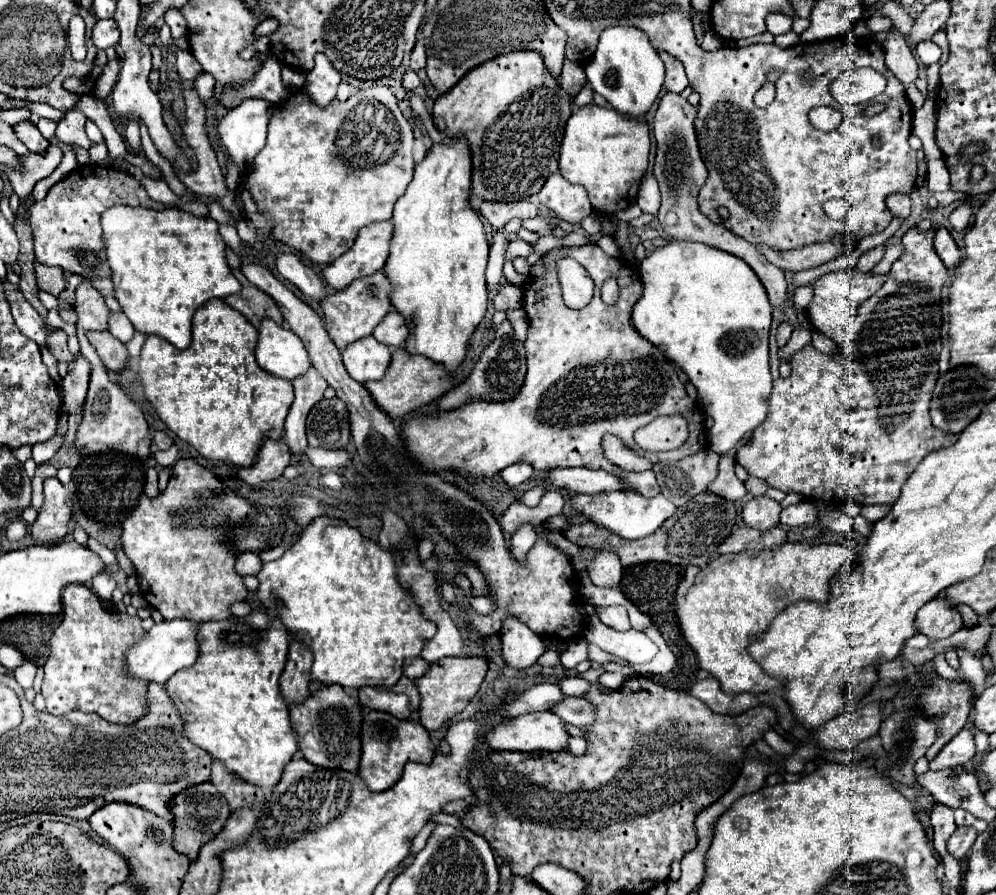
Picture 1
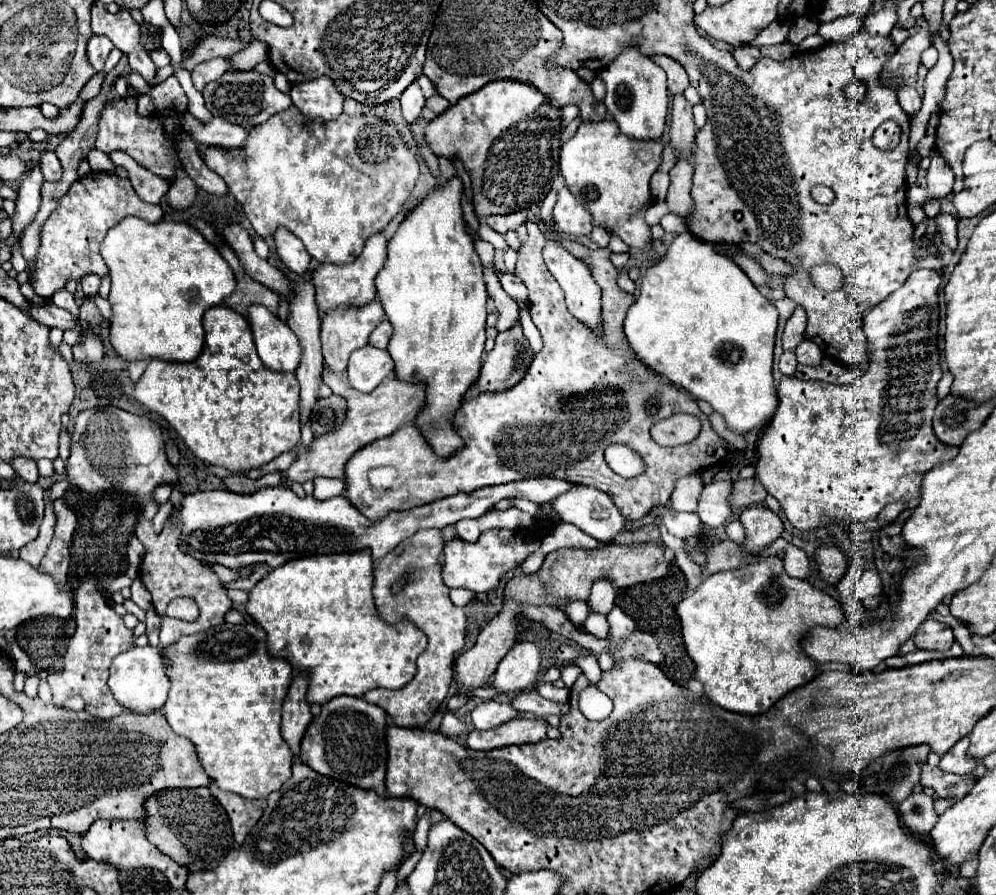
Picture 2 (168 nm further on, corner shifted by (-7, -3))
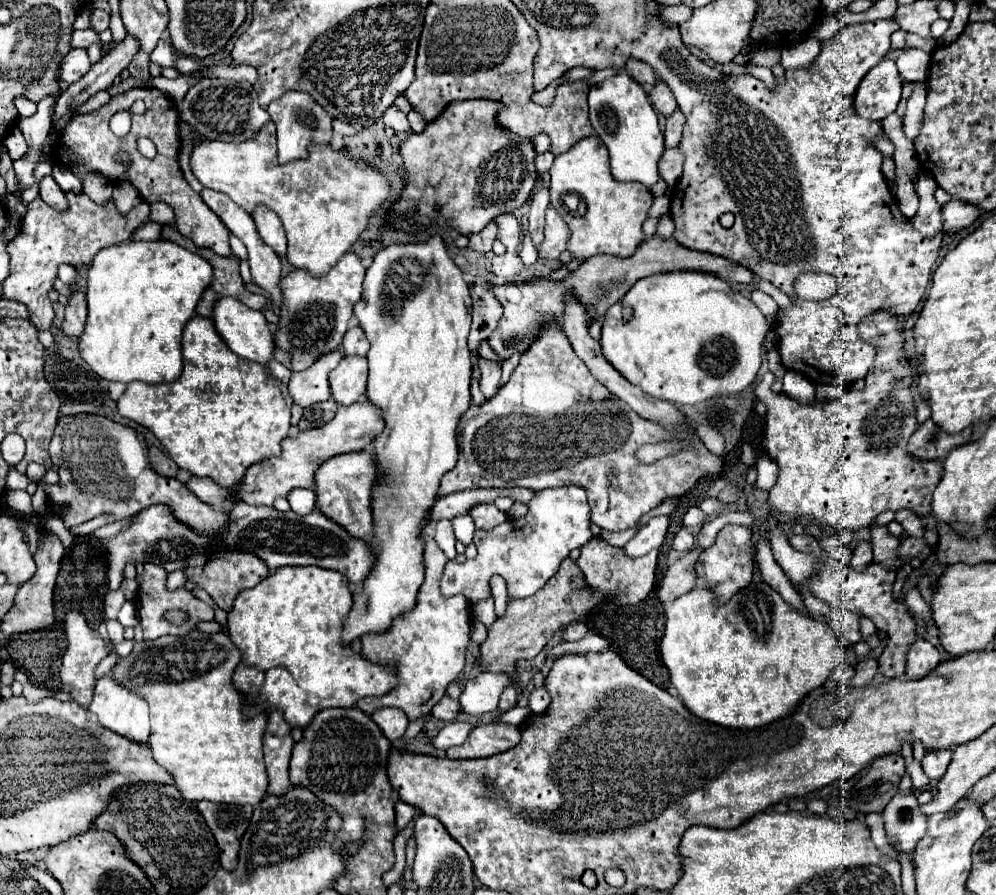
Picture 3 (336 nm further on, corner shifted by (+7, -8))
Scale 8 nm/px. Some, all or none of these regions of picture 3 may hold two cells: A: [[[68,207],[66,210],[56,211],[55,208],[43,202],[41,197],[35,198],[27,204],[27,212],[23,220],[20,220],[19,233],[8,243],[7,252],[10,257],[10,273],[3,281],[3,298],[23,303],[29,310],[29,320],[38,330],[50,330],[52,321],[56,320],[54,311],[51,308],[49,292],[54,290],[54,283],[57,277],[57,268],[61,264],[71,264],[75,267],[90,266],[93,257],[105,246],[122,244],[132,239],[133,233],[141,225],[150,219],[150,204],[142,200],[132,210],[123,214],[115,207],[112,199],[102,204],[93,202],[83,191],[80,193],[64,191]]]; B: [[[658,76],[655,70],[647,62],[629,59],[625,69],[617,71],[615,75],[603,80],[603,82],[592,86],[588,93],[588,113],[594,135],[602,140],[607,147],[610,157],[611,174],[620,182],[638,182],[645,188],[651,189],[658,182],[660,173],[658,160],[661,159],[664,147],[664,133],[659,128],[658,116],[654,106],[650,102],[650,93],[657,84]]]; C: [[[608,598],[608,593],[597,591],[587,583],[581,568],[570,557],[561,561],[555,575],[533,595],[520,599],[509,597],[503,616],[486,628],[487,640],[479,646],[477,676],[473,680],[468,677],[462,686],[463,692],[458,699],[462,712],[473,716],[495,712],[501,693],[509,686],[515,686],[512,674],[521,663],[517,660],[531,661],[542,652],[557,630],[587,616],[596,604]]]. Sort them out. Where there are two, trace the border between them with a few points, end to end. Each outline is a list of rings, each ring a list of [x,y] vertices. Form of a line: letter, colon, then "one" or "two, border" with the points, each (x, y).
A: one
B: two, border (623, 69), (644, 89), (648, 96)
C: two, border (477, 672), (506, 671), (511, 675)

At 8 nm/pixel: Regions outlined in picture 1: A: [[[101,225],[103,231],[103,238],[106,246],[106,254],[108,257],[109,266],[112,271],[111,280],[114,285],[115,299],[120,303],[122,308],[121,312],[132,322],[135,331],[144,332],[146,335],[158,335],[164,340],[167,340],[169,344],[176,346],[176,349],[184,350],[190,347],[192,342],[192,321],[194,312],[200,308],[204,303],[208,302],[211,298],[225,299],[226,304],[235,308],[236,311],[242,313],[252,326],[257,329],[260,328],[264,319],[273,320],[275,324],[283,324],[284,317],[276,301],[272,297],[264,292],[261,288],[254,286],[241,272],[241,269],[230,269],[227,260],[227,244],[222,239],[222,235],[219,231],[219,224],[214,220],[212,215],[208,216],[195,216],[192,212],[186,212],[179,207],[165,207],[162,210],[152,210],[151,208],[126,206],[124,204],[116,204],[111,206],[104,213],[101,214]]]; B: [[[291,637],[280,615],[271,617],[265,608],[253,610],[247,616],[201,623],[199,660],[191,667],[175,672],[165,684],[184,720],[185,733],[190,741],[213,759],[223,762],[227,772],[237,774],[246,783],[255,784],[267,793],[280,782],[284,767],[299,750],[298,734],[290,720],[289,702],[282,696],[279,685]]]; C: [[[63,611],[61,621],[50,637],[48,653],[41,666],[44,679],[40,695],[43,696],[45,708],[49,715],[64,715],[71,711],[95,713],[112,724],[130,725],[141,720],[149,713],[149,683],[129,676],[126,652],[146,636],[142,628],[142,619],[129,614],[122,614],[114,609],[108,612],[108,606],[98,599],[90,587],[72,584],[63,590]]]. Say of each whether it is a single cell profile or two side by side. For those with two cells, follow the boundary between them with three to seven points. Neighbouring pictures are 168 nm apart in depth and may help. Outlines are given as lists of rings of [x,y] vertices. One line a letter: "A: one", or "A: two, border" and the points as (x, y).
A: two, border (233, 269), (232, 273), (241, 287), (225, 299)
B: one
C: one

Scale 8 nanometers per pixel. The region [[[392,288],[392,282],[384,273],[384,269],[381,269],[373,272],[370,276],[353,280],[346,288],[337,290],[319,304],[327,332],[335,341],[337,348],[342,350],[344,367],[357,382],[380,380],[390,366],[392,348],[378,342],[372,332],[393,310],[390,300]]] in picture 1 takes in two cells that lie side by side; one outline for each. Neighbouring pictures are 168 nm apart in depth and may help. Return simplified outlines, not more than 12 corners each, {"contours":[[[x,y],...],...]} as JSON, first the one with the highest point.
{"contours":[[[381,269],[319,304],[342,350],[393,310]],[[374,335],[351,342],[341,354],[361,383],[383,378],[392,348]]]}

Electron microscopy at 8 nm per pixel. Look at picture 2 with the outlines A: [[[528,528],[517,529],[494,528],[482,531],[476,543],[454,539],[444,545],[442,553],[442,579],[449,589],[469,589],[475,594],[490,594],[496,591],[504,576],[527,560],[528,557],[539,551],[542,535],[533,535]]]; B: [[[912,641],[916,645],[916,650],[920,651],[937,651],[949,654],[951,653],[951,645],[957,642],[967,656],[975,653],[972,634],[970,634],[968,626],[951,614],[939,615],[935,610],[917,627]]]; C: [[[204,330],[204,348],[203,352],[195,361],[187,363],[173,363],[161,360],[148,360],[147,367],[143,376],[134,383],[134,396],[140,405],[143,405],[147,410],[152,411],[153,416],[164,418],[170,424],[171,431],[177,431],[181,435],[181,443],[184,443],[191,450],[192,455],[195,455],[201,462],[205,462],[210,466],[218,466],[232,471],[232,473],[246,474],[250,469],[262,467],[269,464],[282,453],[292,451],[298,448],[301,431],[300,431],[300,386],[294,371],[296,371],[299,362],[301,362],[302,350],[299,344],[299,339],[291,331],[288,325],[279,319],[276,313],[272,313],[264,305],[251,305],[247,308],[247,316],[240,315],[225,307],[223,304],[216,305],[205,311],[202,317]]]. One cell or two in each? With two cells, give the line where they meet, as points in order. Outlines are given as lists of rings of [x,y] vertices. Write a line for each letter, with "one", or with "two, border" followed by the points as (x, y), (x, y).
A: one
B: two, border (930, 616), (946, 624), (952, 631), (955, 641)
C: two, border (246, 316), (246, 322), (252, 334), (252, 341), (260, 360), (274, 370), (293, 372)

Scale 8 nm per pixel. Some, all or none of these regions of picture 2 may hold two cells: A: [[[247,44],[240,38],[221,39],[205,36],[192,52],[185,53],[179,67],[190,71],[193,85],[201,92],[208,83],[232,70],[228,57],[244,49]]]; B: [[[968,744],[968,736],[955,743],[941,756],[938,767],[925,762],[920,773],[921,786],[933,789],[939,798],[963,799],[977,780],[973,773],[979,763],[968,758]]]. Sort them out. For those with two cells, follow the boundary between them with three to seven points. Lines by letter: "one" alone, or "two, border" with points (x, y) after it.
A: two, border (227, 58), (218, 56), (202, 60), (190, 71)
B: two, border (938, 767), (946, 772), (972, 775)

